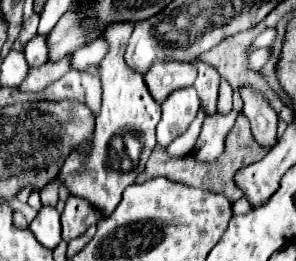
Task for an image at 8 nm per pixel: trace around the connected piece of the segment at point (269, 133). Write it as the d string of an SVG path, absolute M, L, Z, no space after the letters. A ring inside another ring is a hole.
M250 87L240 89L240 95L244 99L242 113L248 117L248 121L252 125L252 135L254 135L256 143L260 143L260 147L266 147L266 149L276 145L276 141L278 141L278 137L276 137L278 115L270 109L268 101Z

